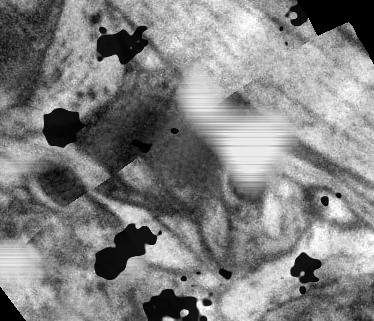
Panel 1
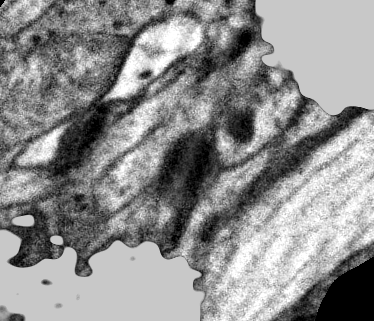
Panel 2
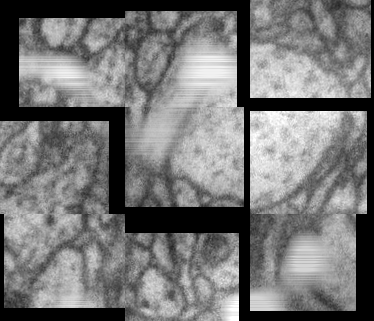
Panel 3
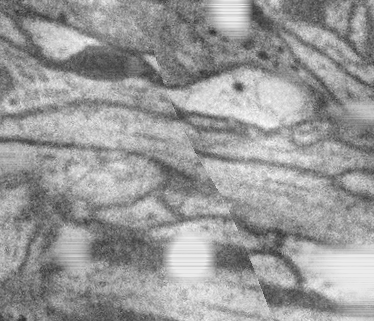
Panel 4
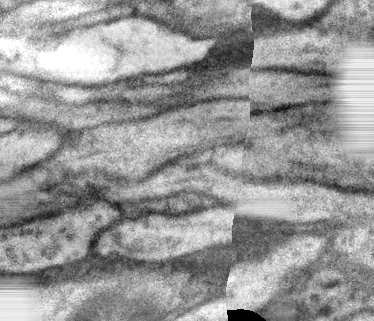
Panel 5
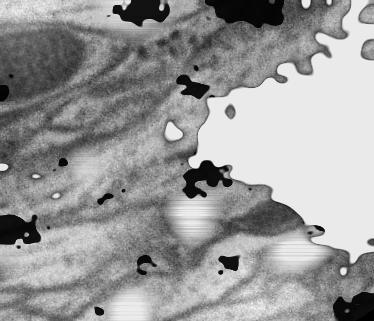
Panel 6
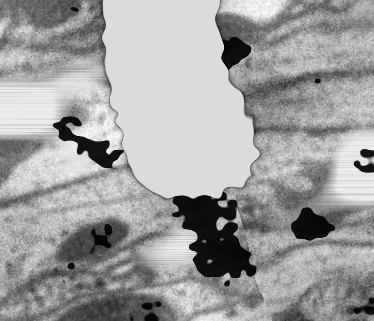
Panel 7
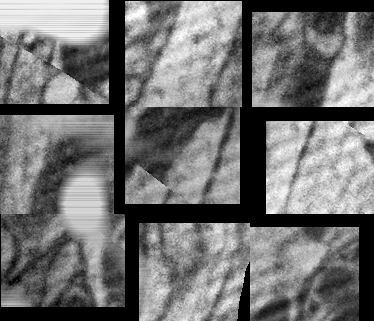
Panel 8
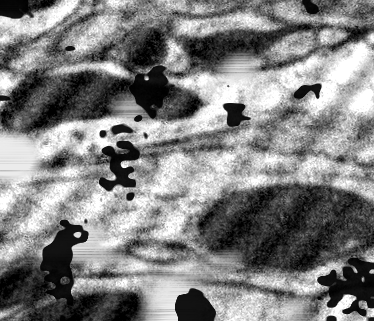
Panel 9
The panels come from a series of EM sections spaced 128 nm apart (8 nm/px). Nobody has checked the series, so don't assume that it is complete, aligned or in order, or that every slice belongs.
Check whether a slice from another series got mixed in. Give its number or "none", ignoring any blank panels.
3

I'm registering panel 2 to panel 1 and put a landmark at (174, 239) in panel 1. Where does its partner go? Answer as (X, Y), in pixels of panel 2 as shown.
(164, 63)

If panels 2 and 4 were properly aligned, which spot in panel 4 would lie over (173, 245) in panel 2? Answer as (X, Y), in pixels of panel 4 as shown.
(75, 202)

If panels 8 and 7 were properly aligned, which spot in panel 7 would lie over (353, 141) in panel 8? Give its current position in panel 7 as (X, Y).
(140, 208)

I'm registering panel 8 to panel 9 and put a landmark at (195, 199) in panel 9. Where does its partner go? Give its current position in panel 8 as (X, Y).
(341, 205)

